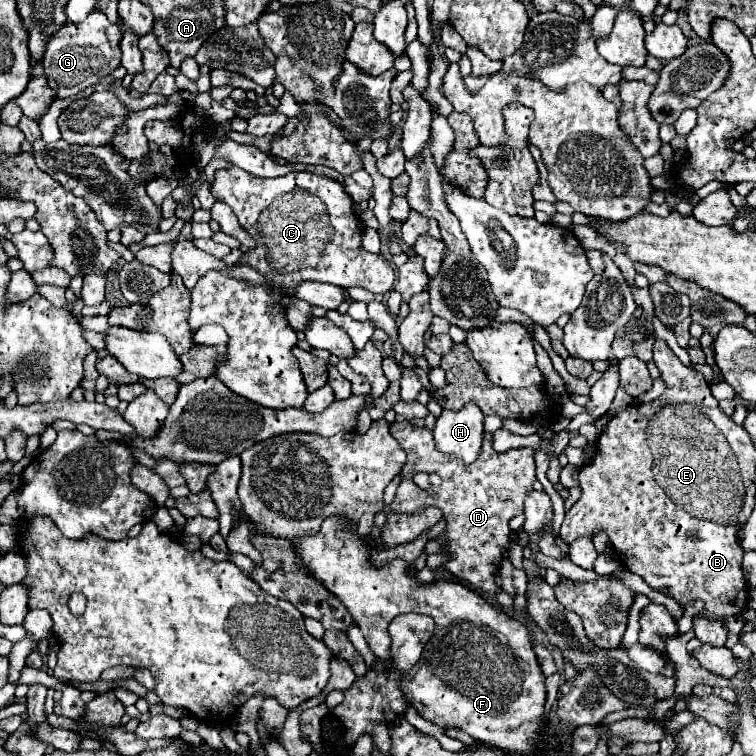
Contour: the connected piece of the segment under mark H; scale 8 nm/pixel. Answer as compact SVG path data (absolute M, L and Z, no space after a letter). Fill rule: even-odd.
M465 404L457 412L443 410L433 430L437 450L457 454L467 464L475 462L483 444L483 420L485 414L475 404Z

